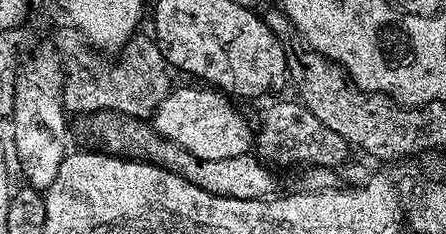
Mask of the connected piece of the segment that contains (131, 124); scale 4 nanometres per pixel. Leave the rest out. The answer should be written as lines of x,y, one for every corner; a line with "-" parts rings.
100,110
89,114
90,137
95,146
101,147
111,155
121,155
127,159
148,161
171,169
188,179
196,187
208,191
212,195
231,197
232,199
263,199
269,198
275,192
274,177
271,166
263,163
257,156
245,153
236,155
236,159
196,159
184,147
164,139
155,131
149,120
141,117
129,117
128,114
113,113
111,110

